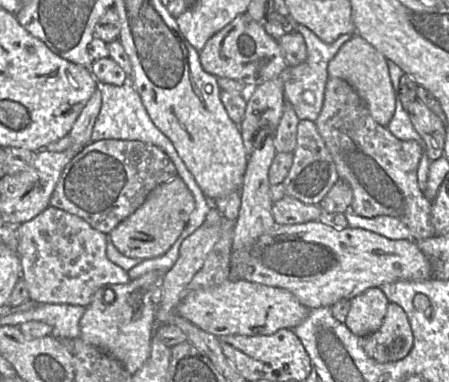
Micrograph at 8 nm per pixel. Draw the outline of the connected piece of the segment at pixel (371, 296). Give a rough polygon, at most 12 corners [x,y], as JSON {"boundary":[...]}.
{"boundary":[[380,288],[350,300],[344,324],[355,336],[380,328],[389,301]]}

